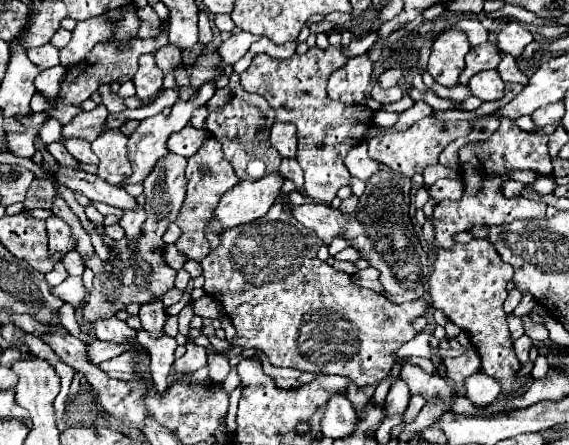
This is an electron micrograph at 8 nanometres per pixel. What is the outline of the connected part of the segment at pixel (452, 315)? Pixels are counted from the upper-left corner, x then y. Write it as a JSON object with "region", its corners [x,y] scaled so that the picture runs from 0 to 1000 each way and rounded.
{"region":[[[828,537],[824,546],[800,546],[793,560],[768,560],[761,613],[754,618],[754,663],[764,694],[779,699],[810,744],[824,753],[828,775],[845,802],[845,838],[880,861],[880,888],[912,883],[930,856],[930,843],[912,847],[916,816],[902,793],[902,766],[891,735],[884,676],[891,667],[891,636],[902,622],[902,600],[884,591],[856,537]]]}

